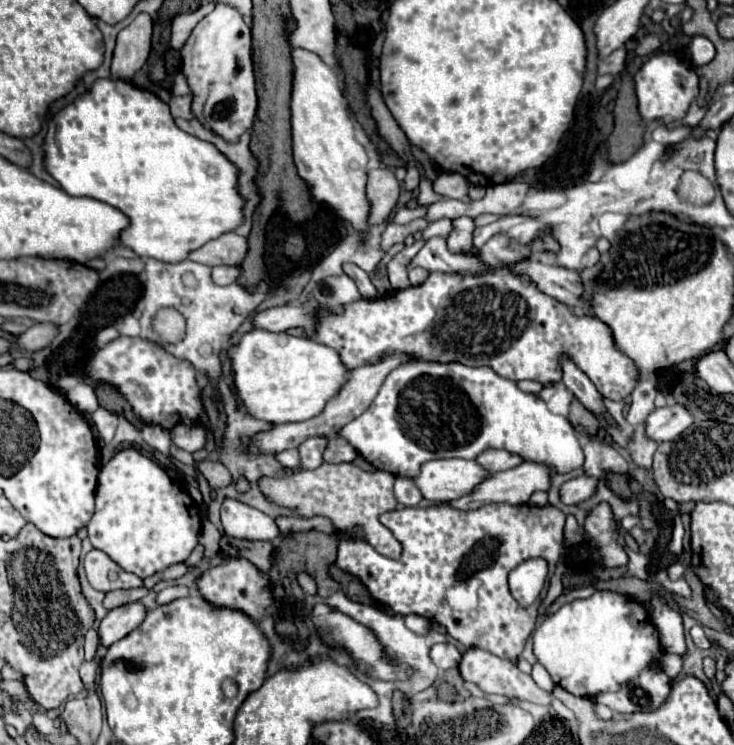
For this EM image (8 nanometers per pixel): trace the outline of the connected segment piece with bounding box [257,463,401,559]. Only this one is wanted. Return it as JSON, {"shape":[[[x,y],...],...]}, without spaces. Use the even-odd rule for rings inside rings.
{"shape":[[[323,463],[313,471],[297,471],[289,477],[261,477],[257,481],[259,491],[275,505],[295,511],[299,517],[327,517],[337,533],[355,533],[367,541],[377,553],[397,559],[401,555],[401,543],[393,533],[381,525],[379,517],[397,507],[393,495],[395,475],[389,471],[363,471],[353,463]]]}

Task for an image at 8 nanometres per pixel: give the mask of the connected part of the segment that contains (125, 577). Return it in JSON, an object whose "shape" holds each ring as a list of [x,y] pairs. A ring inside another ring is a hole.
{"shape":[[[91,549],[85,555],[83,567],[85,567],[87,581],[93,585],[93,589],[103,593],[143,585],[143,579],[139,579],[133,573],[125,573],[117,563],[113,563],[103,551],[97,551],[97,549]]]}

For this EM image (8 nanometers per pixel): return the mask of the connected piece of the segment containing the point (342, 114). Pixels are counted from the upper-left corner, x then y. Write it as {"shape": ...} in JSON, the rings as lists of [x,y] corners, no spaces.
{"shape":[[[291,47],[293,89],[291,89],[291,135],[293,157],[299,175],[311,185],[315,201],[333,207],[351,229],[365,231],[369,201],[365,197],[367,153],[355,139],[345,97],[335,71],[307,49]]]}

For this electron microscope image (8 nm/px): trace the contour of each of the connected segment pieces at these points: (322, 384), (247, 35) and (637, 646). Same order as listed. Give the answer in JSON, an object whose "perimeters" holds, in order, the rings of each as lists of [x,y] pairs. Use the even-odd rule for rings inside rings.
{"perimeters":[[[[251,329],[245,333],[237,345],[227,349],[227,357],[231,361],[231,369],[235,373],[235,397],[245,407],[245,411],[267,423],[289,423],[289,421],[305,421],[319,415],[325,403],[339,393],[341,385],[347,381],[347,371],[339,359],[339,353],[331,347],[319,345],[311,339],[293,337],[287,333],[271,333],[263,329]]],[[[217,3],[213,13],[205,15],[193,27],[189,39],[181,47],[181,71],[193,95],[191,113],[195,119],[199,119],[203,127],[215,131],[227,143],[237,143],[241,135],[253,125],[257,95],[251,29],[235,7]]],[[[597,591],[587,599],[565,603],[533,629],[531,639],[537,661],[549,671],[555,685],[583,697],[617,691],[621,683],[655,665],[663,653],[647,609],[639,601],[613,591]]]]}

